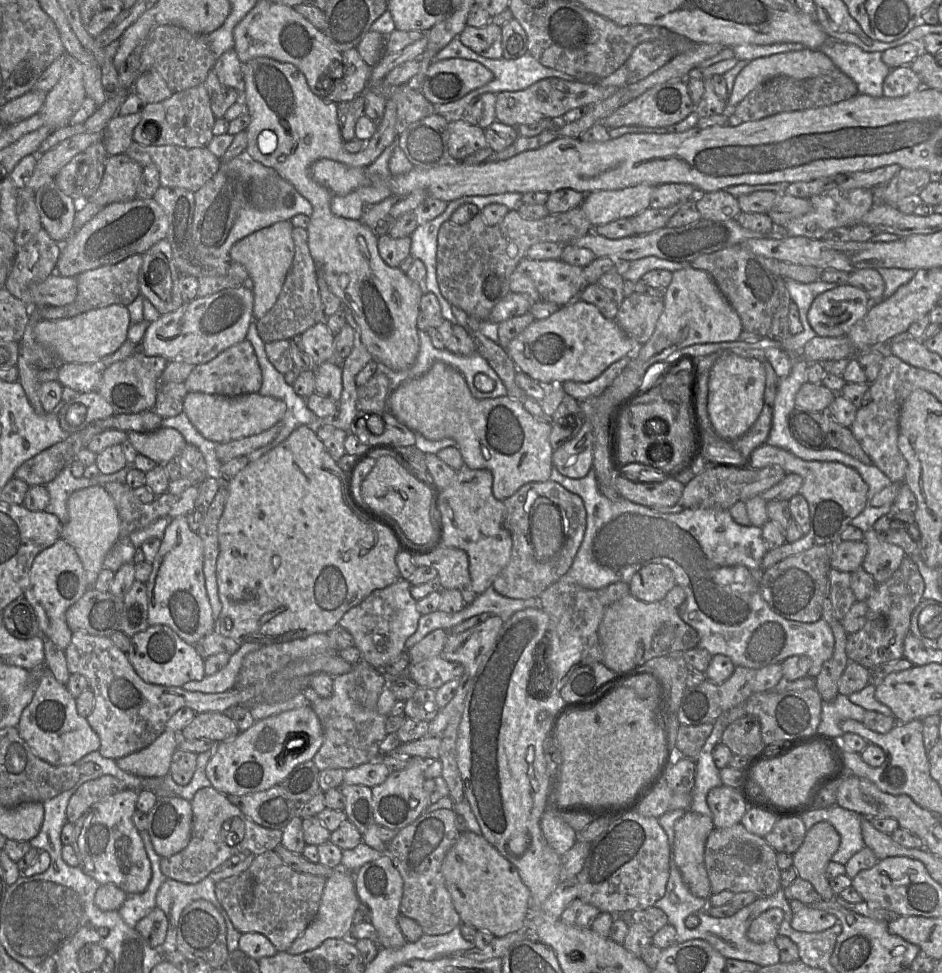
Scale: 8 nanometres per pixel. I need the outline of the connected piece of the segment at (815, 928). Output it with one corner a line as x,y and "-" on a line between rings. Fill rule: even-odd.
791,901
789,903
792,908
791,926
797,931
806,933
822,932
839,922
836,916
812,908
802,902

